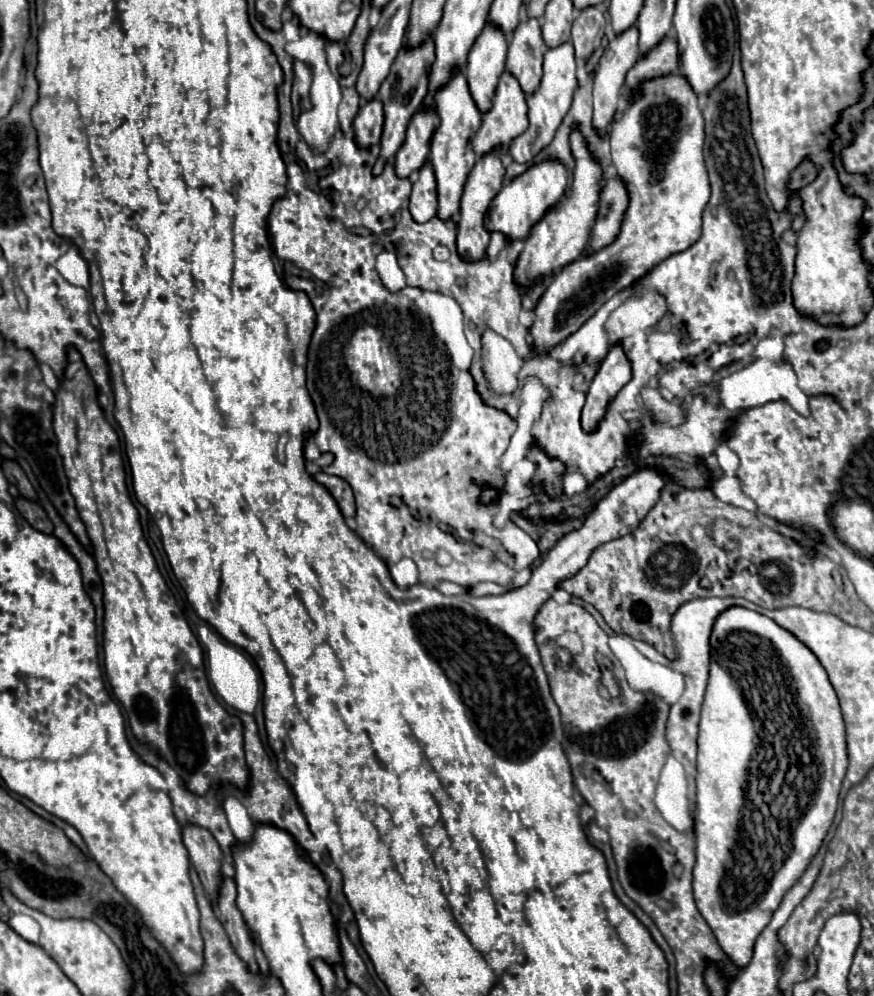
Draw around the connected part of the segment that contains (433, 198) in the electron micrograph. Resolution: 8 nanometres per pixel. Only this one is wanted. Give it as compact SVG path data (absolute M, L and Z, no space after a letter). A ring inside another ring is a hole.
M426 161L418 171L418 181L412 187L410 195L410 213L414 221L426 223L438 213L438 193L436 193L436 177L432 163Z

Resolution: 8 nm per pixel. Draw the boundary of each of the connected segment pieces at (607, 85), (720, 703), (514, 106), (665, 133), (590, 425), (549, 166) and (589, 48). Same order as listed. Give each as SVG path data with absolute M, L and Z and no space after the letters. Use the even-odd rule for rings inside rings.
M636 25L618 33L608 43L608 47L604 49L604 55L598 61L598 69L596 69L596 77L594 77L594 125L596 125L596 129L600 129L600 133L606 133L606 127L616 113L618 93L624 85L626 73L638 61L638 57L640 57L640 49L638 49L638 29L636 29Z
M732 605L726 611L722 611L712 627L712 637L710 637L710 679L708 679L708 689L704 695L704 705L702 705L702 719L700 719L700 737L698 737L698 775L696 775L696 825L694 825L694 835L696 835L696 865L694 865L694 899L698 905L698 911L702 913L702 917L706 919L706 923L710 925L714 937L718 939L720 949L724 951L724 955L728 957L728 961L732 965L736 965L738 969L746 967L752 959L754 953L754 943L758 939L758 935L762 933L762 929L768 925L768 921L772 919L772 913L778 909L780 901L784 899L786 891L790 891L800 875L808 869L808 865L812 863L812 859L816 857L816 853L822 847L822 841L832 825L832 819L836 815L836 807L838 807L838 797L840 797L840 789L842 789L842 779L846 775L846 767L848 767L848 755L846 755L846 739L844 739L844 721L842 721L842 713L840 713L840 705L838 705L838 697L834 693L834 687L826 675L826 669L822 667L822 663L818 661L818 657L788 629L780 627L776 621L772 621L770 617L750 611L746 607L738 607ZM760 749L764 749L764 753L772 753L772 757L776 757L776 769L806 769L804 777L800 775L792 787L788 789L788 799L784 809L788 809L788 813L784 813L784 817L788 817L788 821L784 821L784 825L788 825L788 829L784 829L784 833L768 833L768 837L756 837L756 833L752 833L752 829L744 829L744 805L746 805L746 793L744 793L744 785L748 783L748 769L752 765L752 757L756 757L756 753L760 753Z
M504 71L496 85L492 107L482 115L482 125L474 135L474 141L472 141L474 153L484 155L484 153L492 151L494 147L508 147L508 141L512 141L512 137L518 137L520 133L524 133L524 129L528 127L526 111L528 111L526 97L524 97L520 83L516 81L516 77L510 71Z
M668 73L662 77L646 79L634 91L634 99L628 101L624 113L614 119L610 131L610 145L616 175L626 185L630 199L620 233L610 245L602 247L596 253L578 257L554 275L554 281L542 293L540 305L536 307L536 319L530 327L532 337L536 341L536 349L544 349L546 345L556 347L558 343L562 343L568 335L578 331L584 321L604 305L606 299L642 279L670 255L686 251L702 235L702 213L710 199L710 181L702 155L704 117L698 107L698 97L682 73Z
M616 345L608 351L604 357L596 377L590 383L588 395L586 395L586 405L582 409L582 425L584 429L594 429L596 421L604 415L604 409L608 401L630 381L630 363L622 349Z
M546 159L544 163L532 165L522 175L504 183L500 193L492 199L490 209L488 209L488 217L486 217L488 219L486 229L500 231L510 241L518 241L518 239L526 237L528 229L536 221L540 221L540 217L544 215L544 209L550 209L552 205L556 205L556 201L560 201L560 197L564 197L568 177L570 177L568 167L558 159Z
M586 7L578 13L572 25L572 45L576 49L578 59L588 59L592 55L592 51L600 45L604 37L606 25L608 13L596 7Z

